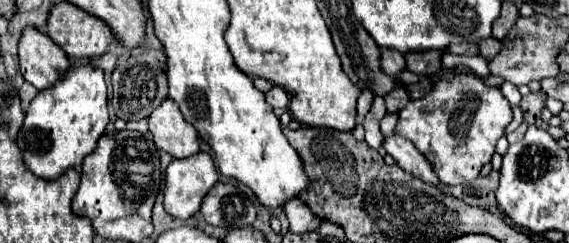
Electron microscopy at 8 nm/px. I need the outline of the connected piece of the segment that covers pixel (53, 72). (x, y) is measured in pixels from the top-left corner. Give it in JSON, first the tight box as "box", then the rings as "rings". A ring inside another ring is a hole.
{"box":[18,27,70,91],"rings":[[[34,27],[24,29],[18,57],[24,79],[38,87],[38,91],[56,85],[58,77],[70,69],[68,55],[48,35]]]}

